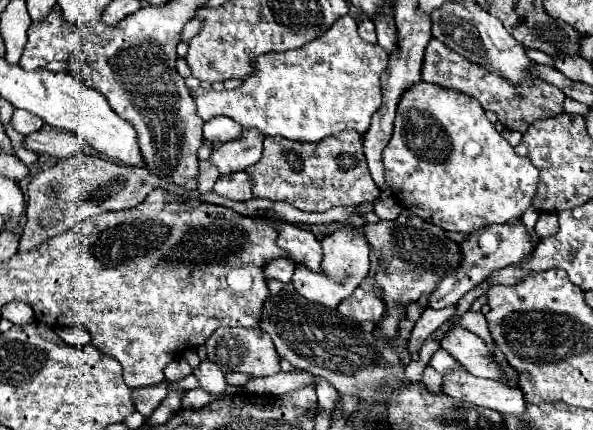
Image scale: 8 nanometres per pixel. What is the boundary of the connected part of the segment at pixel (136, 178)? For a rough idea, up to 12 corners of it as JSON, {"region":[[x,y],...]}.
{"region":[[76,154],[28,184],[18,250],[88,216],[134,208],[158,187],[146,168]]}

